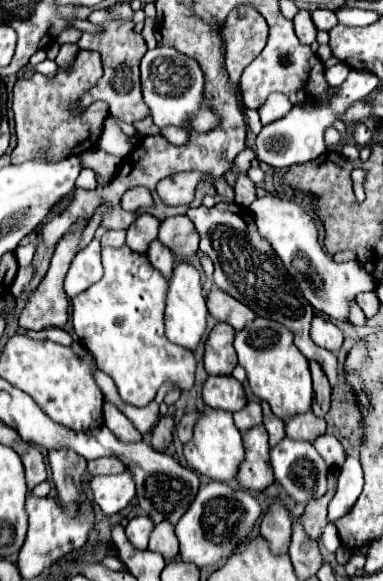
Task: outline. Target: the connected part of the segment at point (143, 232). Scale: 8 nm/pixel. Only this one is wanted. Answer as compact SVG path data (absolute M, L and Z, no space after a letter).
M148 213L138 215L136 221L128 229L126 245L130 249L134 249L136 253L146 253L150 247L150 241L154 241L158 237L158 227L160 227L160 221L156 217L152 217Z

